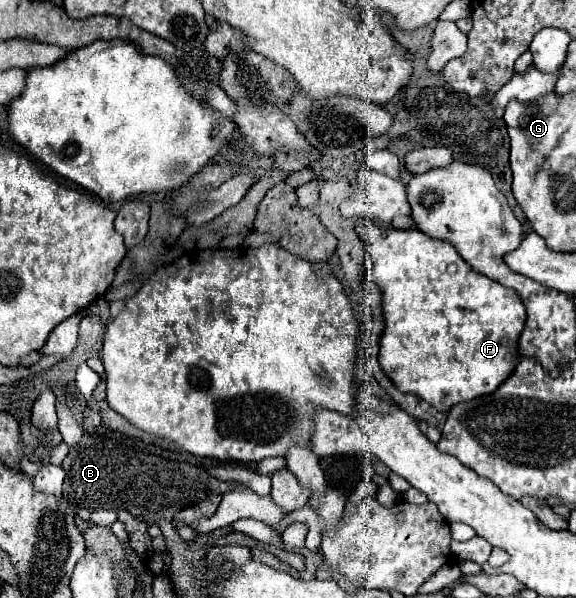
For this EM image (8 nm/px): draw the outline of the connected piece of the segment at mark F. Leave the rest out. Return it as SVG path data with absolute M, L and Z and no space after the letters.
M361 222L357 224L357 230L361 232L361 236L367 242L367 254L369 260L373 264L373 280L375 284L381 286L383 290L383 312L385 312L385 332L381 336L381 350L379 350L379 362L381 368L385 370L385 374L395 382L395 386L401 392L407 394L415 394L421 400L429 402L435 410L439 412L449 412L451 406L455 406L457 402L467 402L469 398L481 398L483 394L493 394L493 390L497 390L497 386L501 386L501 382L505 382L505 378L509 378L509 374L513 374L513 366L517 366L517 360L521 360L521 356L517 354L517 338L521 336L521 330L525 326L525 306L521 304L521 298L517 296L515 290L501 286L499 282L487 278L485 274L473 270L473 266L469 266L459 254L457 250L447 244L447 242L439 242L435 238L429 238L427 234L423 234L421 230L395 230L395 228L379 228L375 222Z

